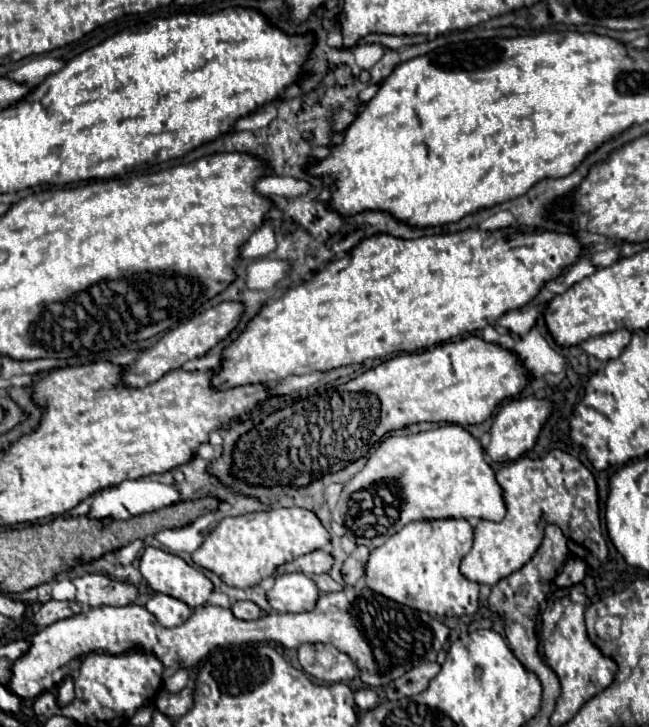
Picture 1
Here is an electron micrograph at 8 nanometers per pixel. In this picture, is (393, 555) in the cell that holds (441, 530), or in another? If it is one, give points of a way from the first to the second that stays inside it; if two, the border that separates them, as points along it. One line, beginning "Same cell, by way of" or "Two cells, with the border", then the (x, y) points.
Same cell, by way of (417, 552)

